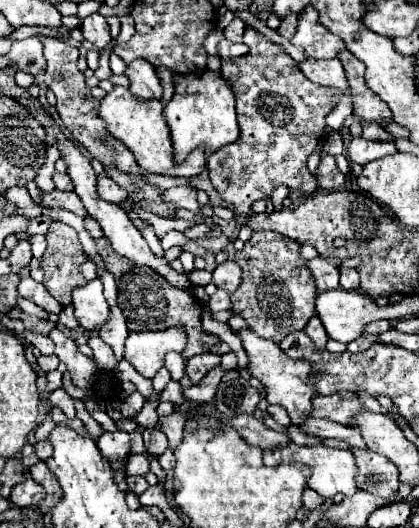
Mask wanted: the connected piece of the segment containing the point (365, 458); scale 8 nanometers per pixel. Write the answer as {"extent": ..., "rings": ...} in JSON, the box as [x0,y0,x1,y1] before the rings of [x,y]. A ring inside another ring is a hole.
{"extent":[352,449,398,499],"rings":[[[352,449],[358,468],[356,482],[362,491],[376,493],[382,499],[398,491],[398,467],[370,449]]]}

